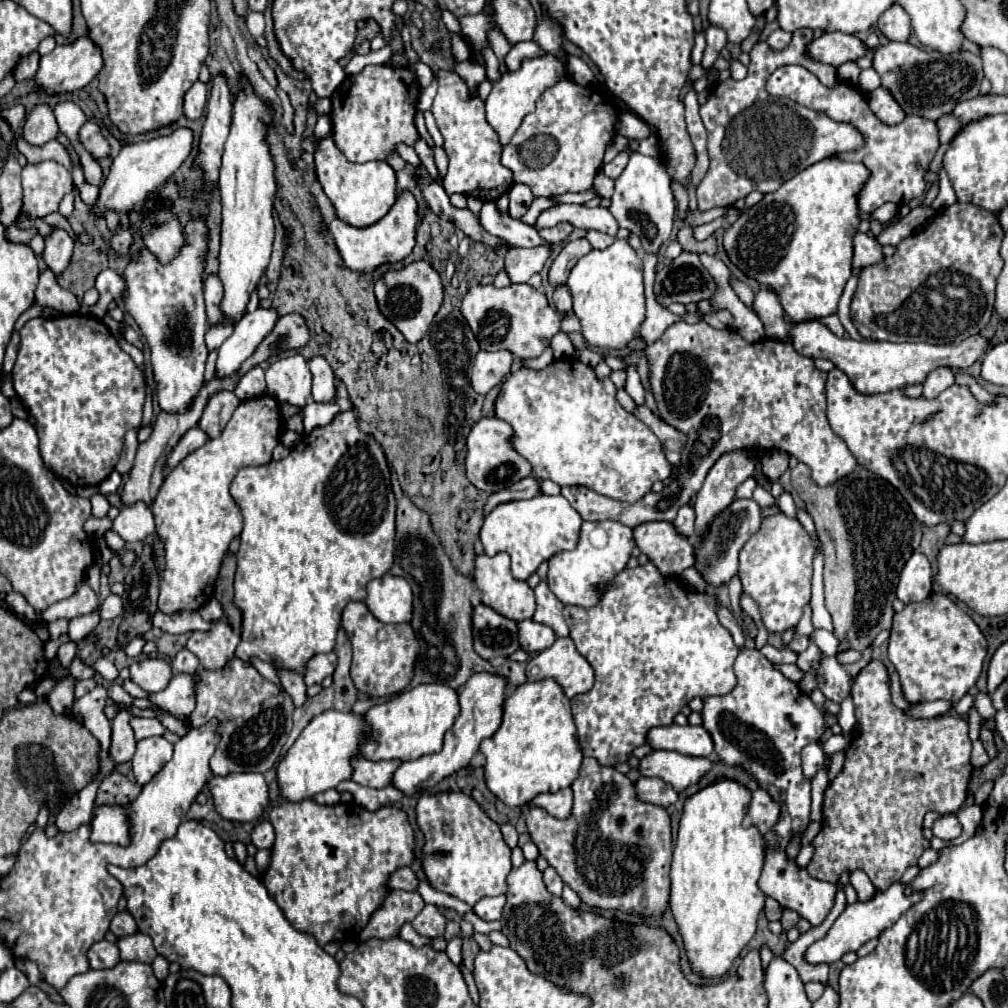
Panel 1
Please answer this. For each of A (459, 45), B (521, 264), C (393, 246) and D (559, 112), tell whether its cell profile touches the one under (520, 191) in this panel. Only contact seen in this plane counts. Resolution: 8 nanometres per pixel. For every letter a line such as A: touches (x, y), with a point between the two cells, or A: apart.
A: apart
B: apart
C: apart
D: touches (527, 186)

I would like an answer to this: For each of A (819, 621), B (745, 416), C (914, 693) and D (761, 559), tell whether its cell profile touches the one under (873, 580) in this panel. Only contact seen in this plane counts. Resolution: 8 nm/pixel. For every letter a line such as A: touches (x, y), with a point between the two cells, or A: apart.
A: touches (823, 593)
B: touches (823, 486)
C: touches (892, 620)
D: touches (820, 543)

